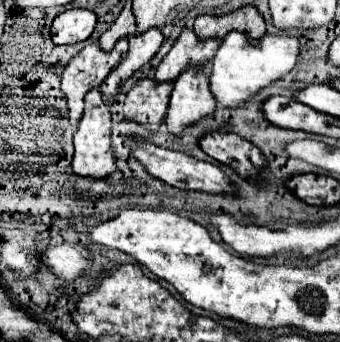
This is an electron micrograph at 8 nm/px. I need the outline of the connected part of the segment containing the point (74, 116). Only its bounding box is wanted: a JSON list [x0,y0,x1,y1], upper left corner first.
[61,39,127,125]

